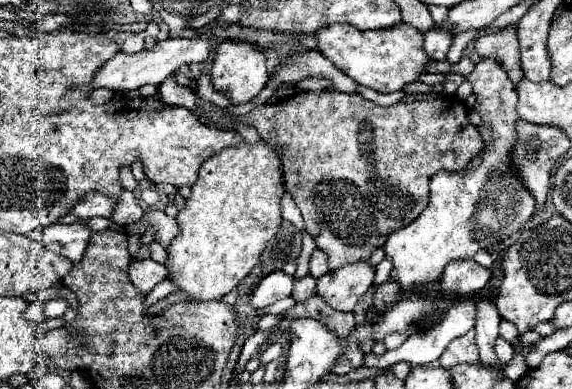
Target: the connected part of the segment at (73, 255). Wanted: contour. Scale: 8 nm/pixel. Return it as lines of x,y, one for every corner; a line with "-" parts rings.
71,223
71,225
49,225
45,227
45,247
49,247
53,253
59,253
73,263
79,263
85,249
87,241
91,237
91,229
85,223

